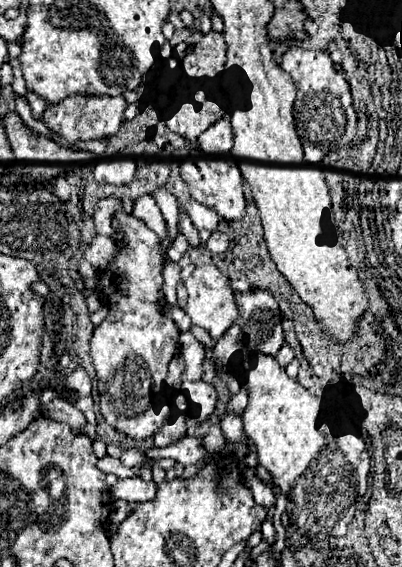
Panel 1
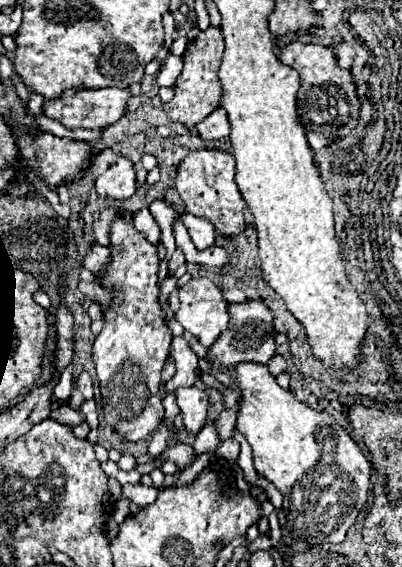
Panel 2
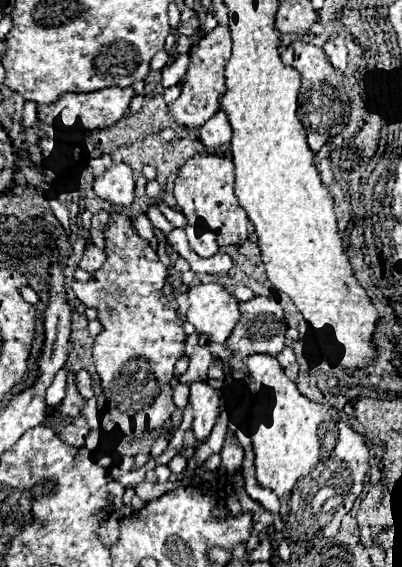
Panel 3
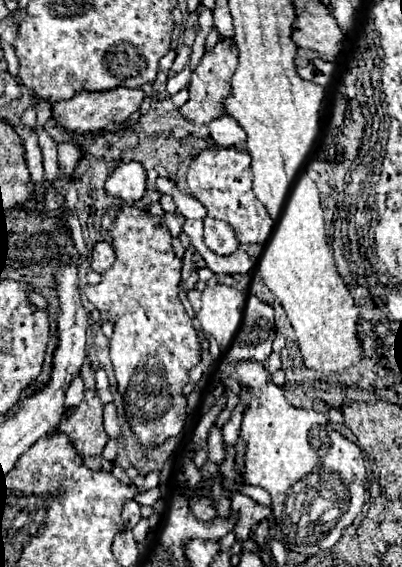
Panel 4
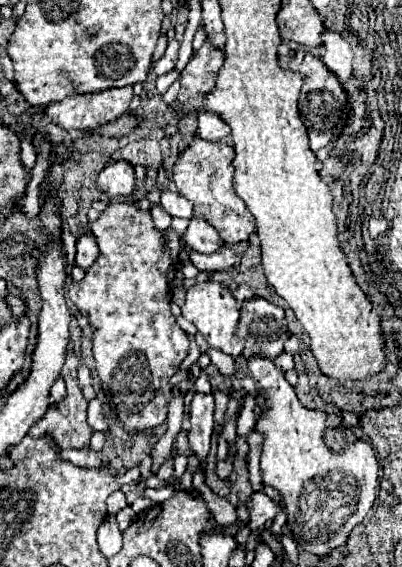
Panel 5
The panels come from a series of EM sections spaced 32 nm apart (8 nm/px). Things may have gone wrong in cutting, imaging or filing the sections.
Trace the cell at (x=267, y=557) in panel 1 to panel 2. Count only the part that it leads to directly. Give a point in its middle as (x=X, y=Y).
(x=261, y=564)

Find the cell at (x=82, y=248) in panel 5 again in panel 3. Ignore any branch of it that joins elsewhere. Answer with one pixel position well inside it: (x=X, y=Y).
(x=94, y=258)

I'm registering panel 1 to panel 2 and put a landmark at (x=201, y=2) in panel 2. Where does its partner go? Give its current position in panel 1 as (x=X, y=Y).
(x=201, y=8)

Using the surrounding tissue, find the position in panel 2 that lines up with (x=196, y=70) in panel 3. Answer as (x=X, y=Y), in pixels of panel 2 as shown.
(x=189, y=73)

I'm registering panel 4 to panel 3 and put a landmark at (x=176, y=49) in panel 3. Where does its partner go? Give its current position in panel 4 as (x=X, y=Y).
(x=179, y=56)

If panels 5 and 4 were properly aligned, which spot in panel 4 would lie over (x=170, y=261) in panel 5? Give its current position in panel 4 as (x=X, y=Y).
(x=185, y=263)

